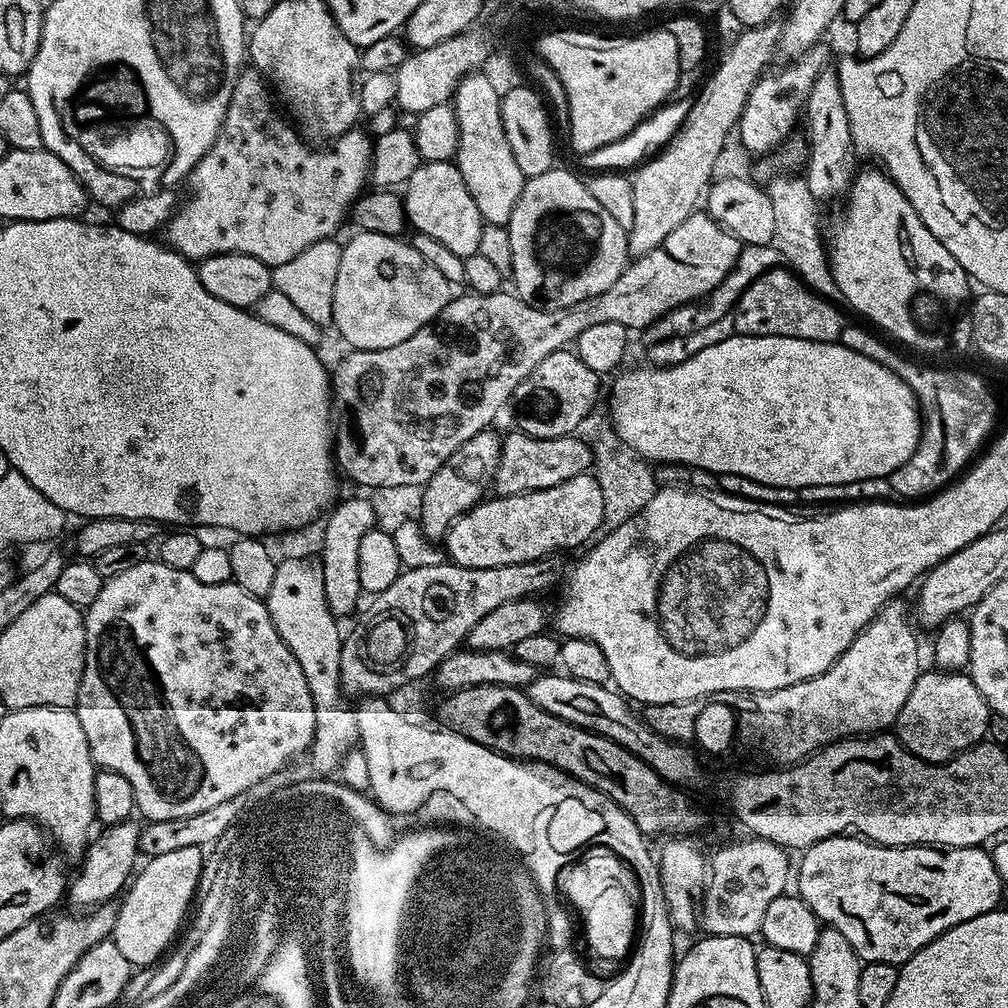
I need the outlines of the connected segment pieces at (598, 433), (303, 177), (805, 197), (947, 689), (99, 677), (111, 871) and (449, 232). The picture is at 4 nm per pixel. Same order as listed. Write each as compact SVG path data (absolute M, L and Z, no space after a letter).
M599 412L587 415L582 422L578 422L571 436L591 448L592 475L602 489L604 524L609 529L614 529L629 521L634 514L640 513L656 493L657 475L645 461L622 442L607 417L605 415L603 417Z
M255 70L241 72L238 82L234 86L234 94L230 96L230 106L226 110L226 118L222 122L215 142L210 146L208 153L192 167L192 171L186 177L186 184L192 187L192 197L185 204L183 201L177 207L175 214L168 219L166 225L166 233L168 232L167 247L180 253L185 260L199 262L218 254L246 254L250 258L258 258L258 262L268 265L271 269L277 268L282 266L282 262L290 262L290 258L298 258L298 254L302 254L302 250L306 250L308 246L314 246L316 242L322 242L323 240L333 239L337 235L336 231L343 226L344 220L346 224L349 219L353 204L361 199L362 193L365 191L365 189L363 190L364 183L366 185L369 183L372 170L373 137L371 135L368 137L366 133L360 132L359 127L354 127L348 132L344 132L336 140L331 141L325 147L328 148L325 152L319 152L316 149L319 147L313 146L305 140L287 119L284 121L280 117L280 112L272 105L272 100L274 101L274 96L266 83L265 77Z
M782 176L773 179L767 187L774 211L774 238L772 248L778 250L787 267L817 295L837 299L839 292L827 262L826 248L818 232L818 220L812 212L815 199L811 196L805 177Z
M921 671L898 714L894 735L905 750L928 764L946 764L988 736L990 709L986 698L964 672Z
M145 558L138 566L130 566L130 570L126 570L122 574L114 574L114 578L104 581L102 591L98 594L98 598L94 598L94 602L83 613L84 618L84 673L80 679L80 689L76 695L76 703L74 711L78 722L82 722L82 731L86 734L86 742L90 742L90 754L97 769L106 772L117 772L122 774L122 778L126 778L126 782L130 782L130 786L134 790L134 798L139 815L144 815L145 821L149 820L165 820L166 818L182 818L194 814L202 814L206 810L210 810L214 806L222 806L222 802L226 802L233 797L233 792L238 792L241 788L247 788L252 781L261 783L263 779L273 779L275 772L280 772L295 756L300 756L309 751L312 746L312 739L316 736L316 711L314 710L314 698L310 698L310 690L306 686L306 678L302 675L302 666L298 666L298 658L294 658L294 654L290 654L290 646L286 646L286 642L282 642L282 638L278 634L278 630L274 630L274 622L268 613L268 605L259 596L251 596L246 594L246 590L242 590L242 586L234 583L219 584L218 586L206 586L206 582L198 582L198 578L194 578L191 570L174 570L170 566L160 563L156 558Z
M131 819L110 824L101 827L91 837L82 857L84 865L81 866L76 881L73 884L71 881L70 900L72 896L72 900L76 904L99 906L115 901L125 891L126 885L133 879L134 869L137 867L136 860L138 861L140 856L141 825L136 823L135 819Z
M446 160L421 163L420 168L410 174L402 192L402 203L407 223L411 227L413 224L419 235L442 242L446 250L459 256L478 253L478 238L482 238L485 222L478 214L478 206L474 206L474 198L470 198L470 190L466 190L466 182L462 182L462 174L455 163Z

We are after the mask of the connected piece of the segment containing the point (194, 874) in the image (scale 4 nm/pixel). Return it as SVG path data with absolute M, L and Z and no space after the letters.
M182 846L182 850L151 857L145 863L148 865L135 873L134 879L123 893L124 902L119 903L116 928L111 935L111 939L116 941L118 950L122 950L123 956L132 965L155 965L155 960L159 961L169 951L170 945L177 939L176 931L179 930L184 915L188 912L188 916L193 907L205 857L201 849Z

